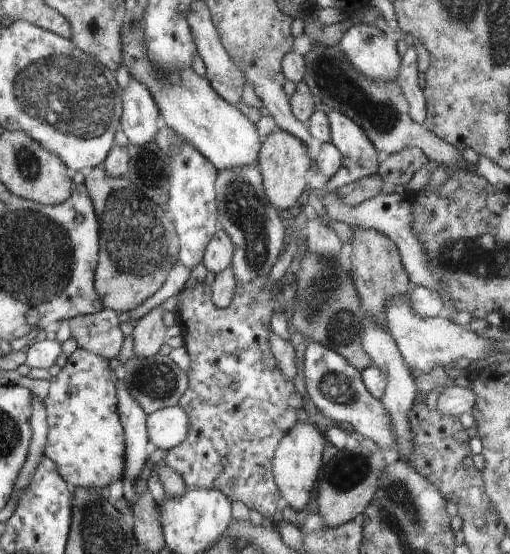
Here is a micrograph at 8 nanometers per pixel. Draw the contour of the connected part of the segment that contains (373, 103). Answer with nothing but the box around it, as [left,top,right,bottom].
[302,43,462,170]

